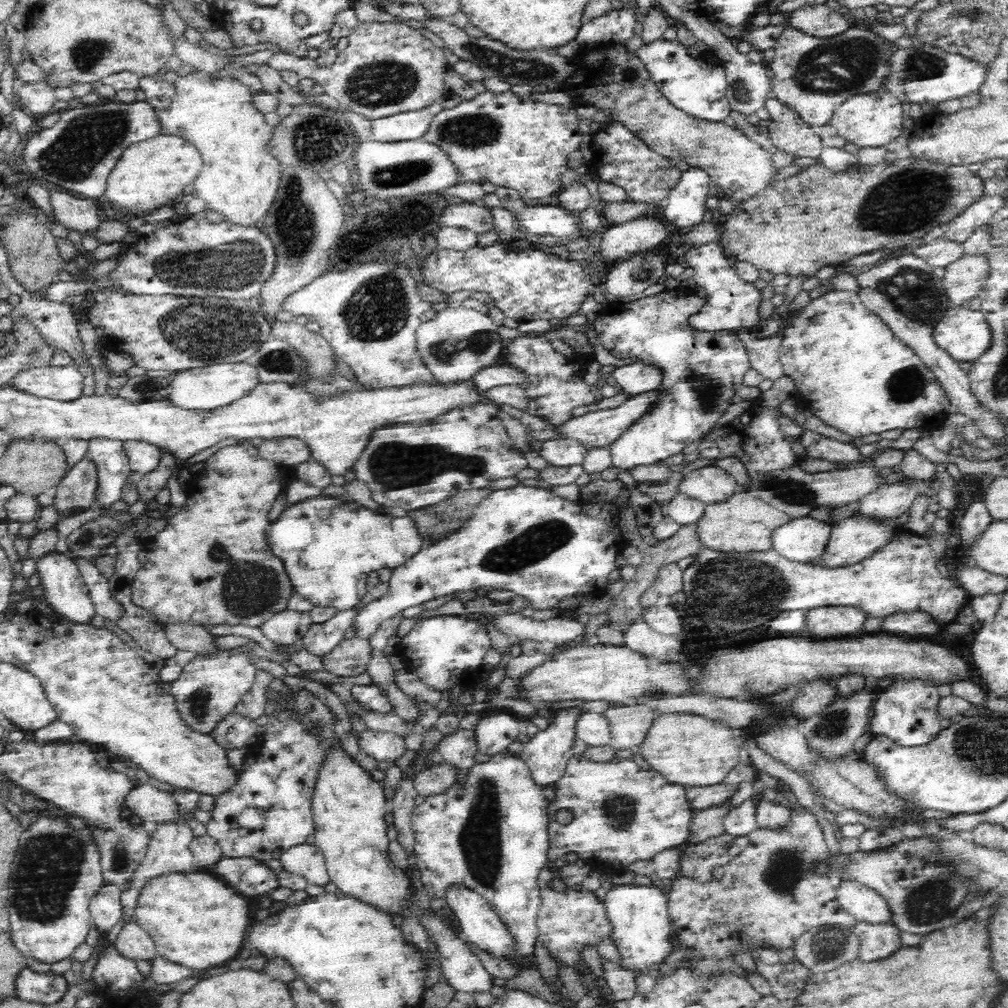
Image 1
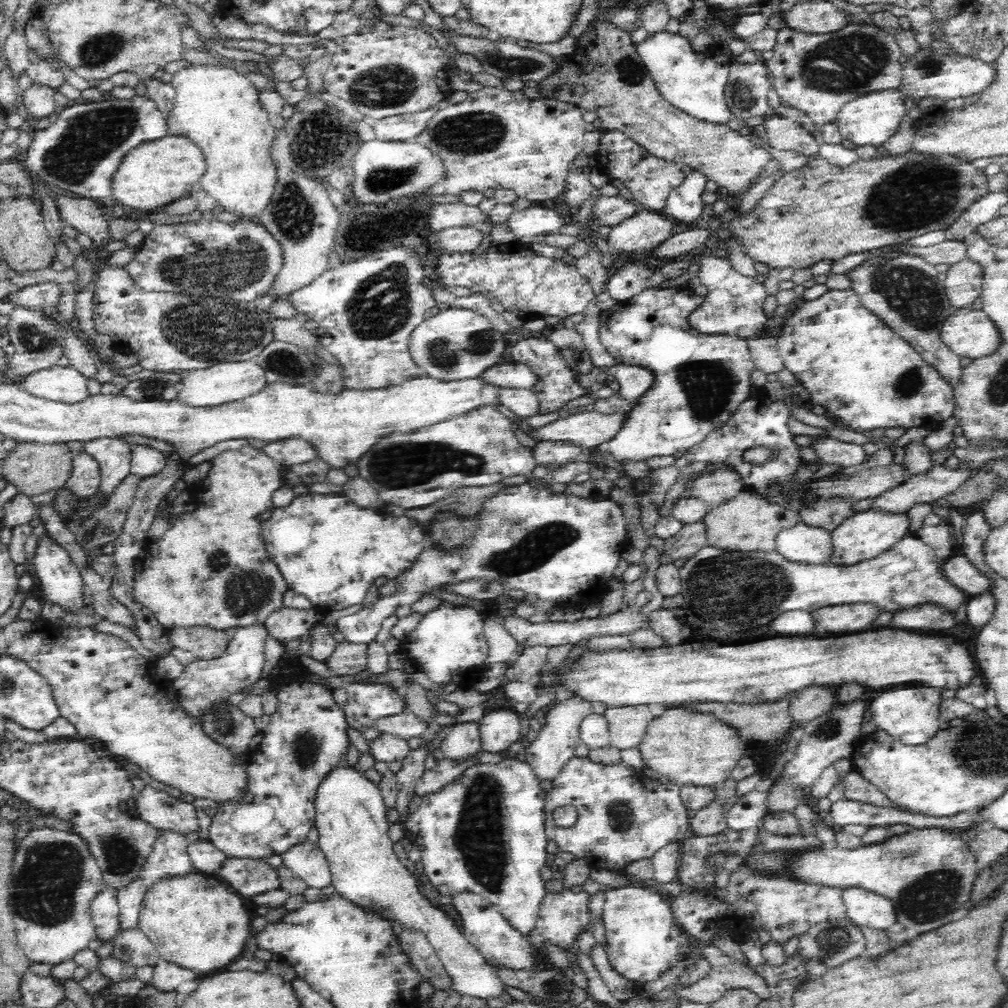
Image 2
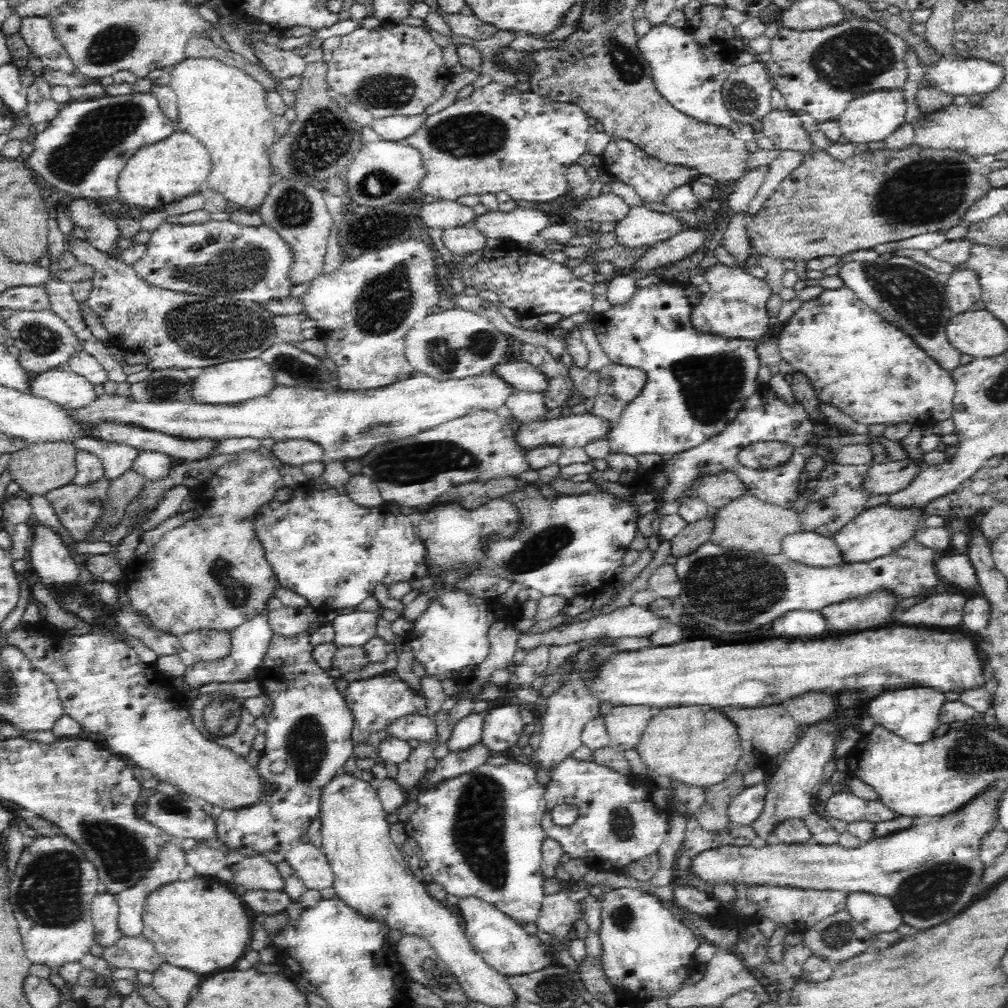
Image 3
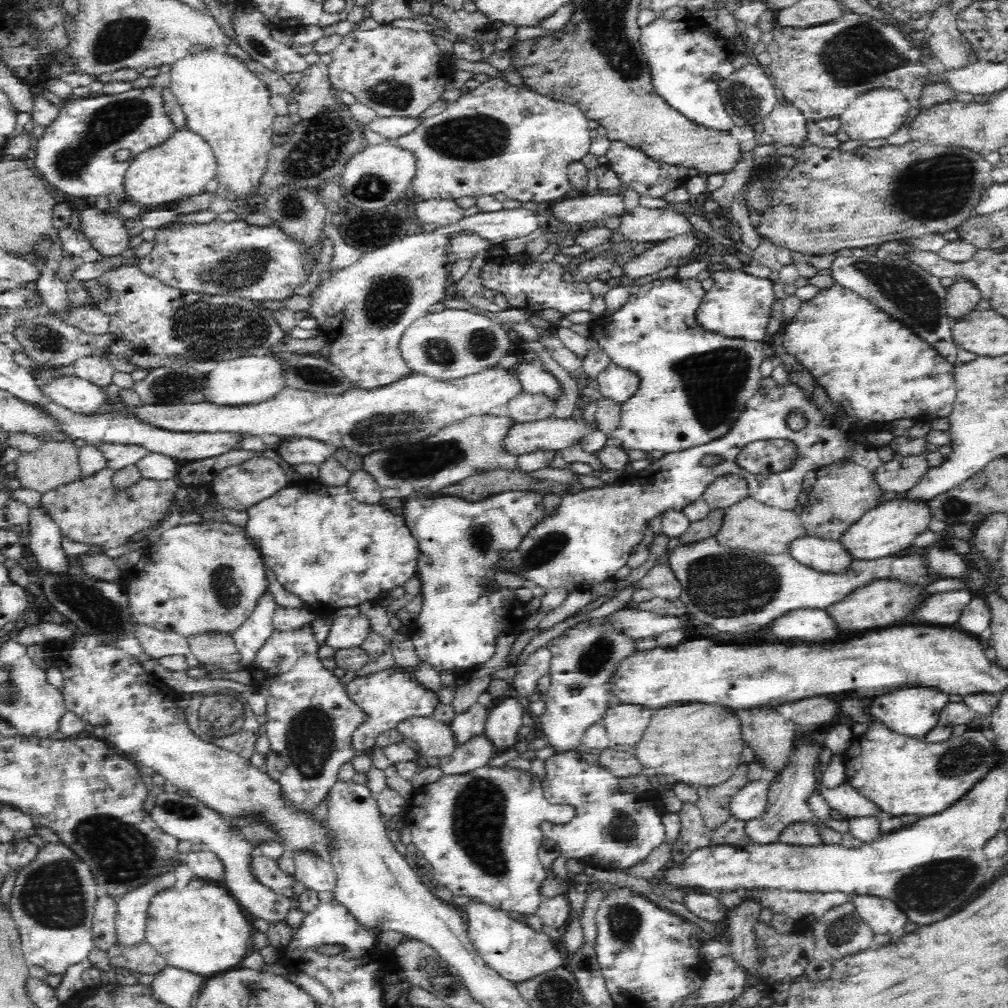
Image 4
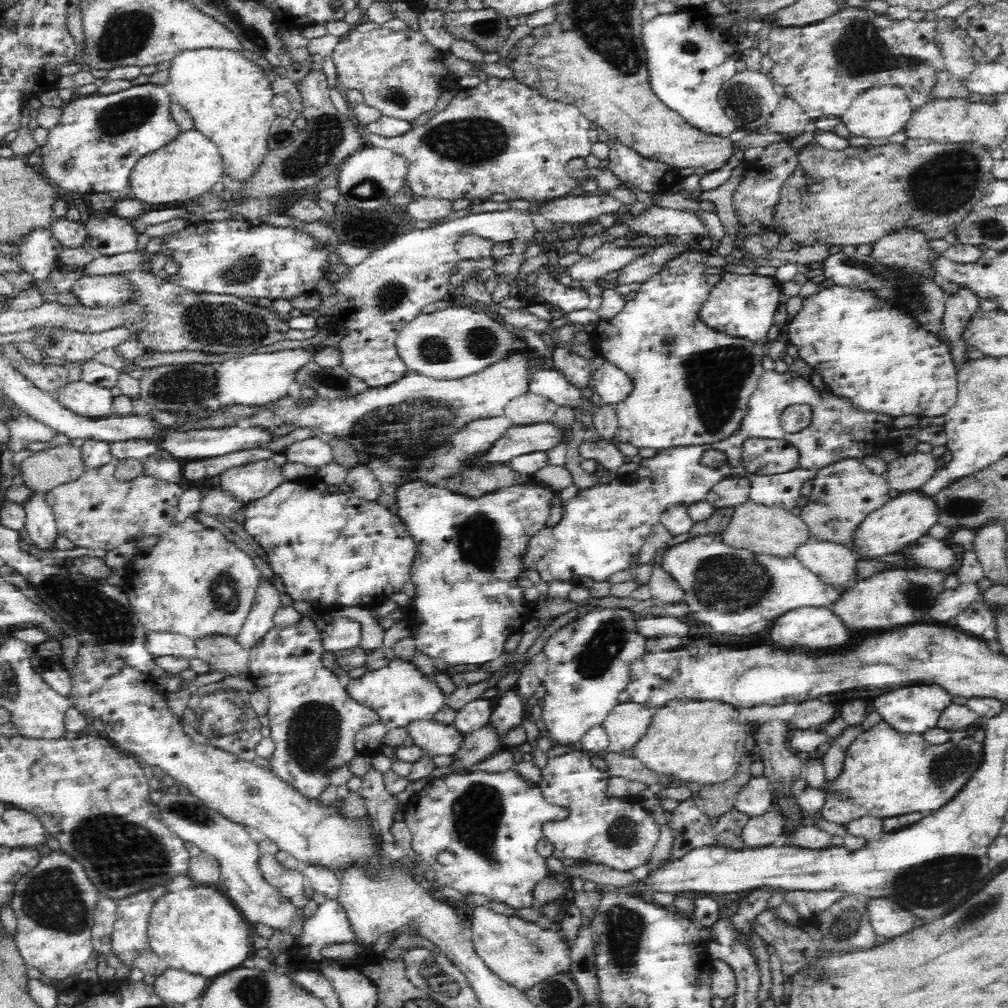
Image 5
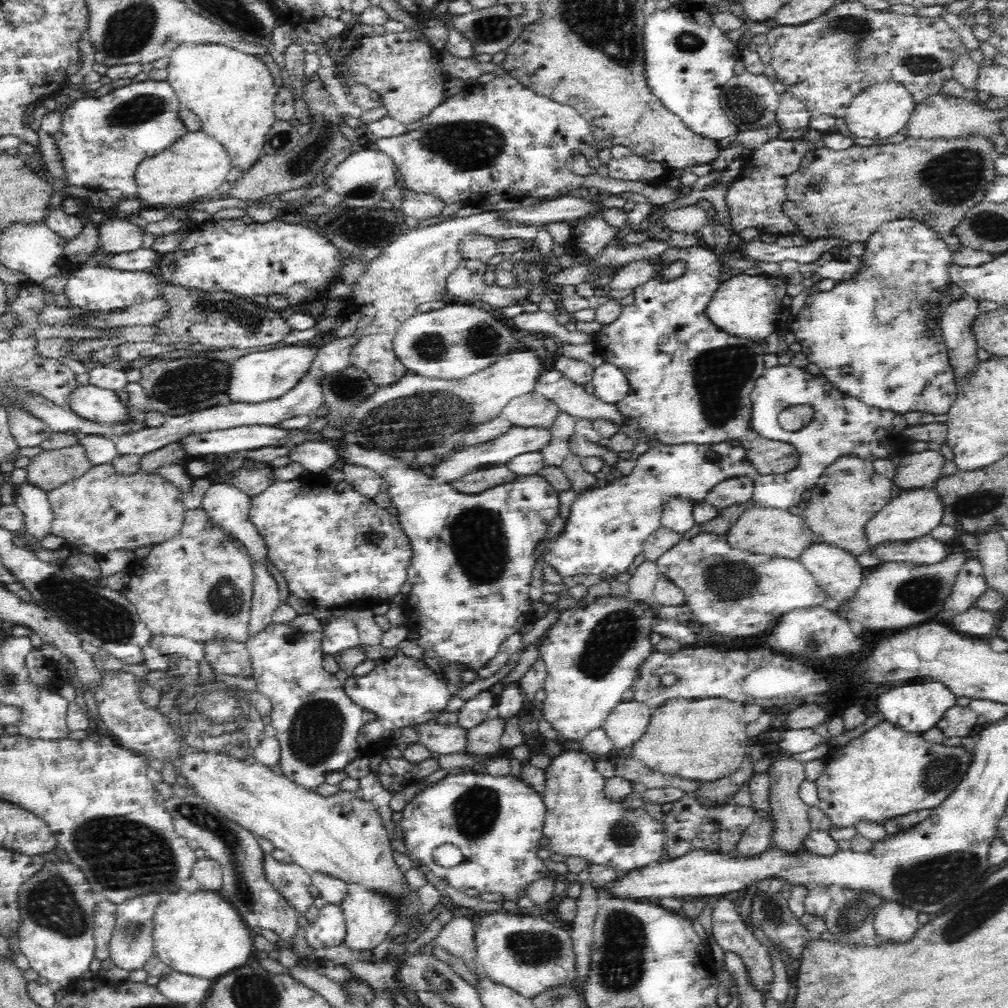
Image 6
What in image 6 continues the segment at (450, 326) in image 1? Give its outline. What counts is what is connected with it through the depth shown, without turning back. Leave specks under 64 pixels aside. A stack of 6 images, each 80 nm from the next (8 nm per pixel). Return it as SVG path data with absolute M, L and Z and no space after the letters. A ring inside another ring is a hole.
M452 303L444 307L418 313L416 316L406 320L398 330L393 340L393 349L397 358L403 366L414 374L422 377L439 380L460 380L477 374L497 362L503 355L512 351L512 344L517 341L512 337L512 332L507 325L502 325L498 319L488 316L488 312L474 308L473 306L459 303Z

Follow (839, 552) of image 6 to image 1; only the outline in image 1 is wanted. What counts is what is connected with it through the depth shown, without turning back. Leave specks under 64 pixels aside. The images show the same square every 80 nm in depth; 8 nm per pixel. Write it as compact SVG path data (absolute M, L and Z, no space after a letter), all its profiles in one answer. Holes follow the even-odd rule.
M808 515L790 519L771 534L774 550L794 562L808 563L823 553L831 535L832 523Z

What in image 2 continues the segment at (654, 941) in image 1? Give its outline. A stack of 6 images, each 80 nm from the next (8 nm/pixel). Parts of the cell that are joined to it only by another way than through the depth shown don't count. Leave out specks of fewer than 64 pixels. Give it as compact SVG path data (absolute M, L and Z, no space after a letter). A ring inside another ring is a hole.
M620 886L608 890L602 920L606 933L608 960L616 971L642 988L646 982L660 979L663 973L684 960L694 944L676 927L669 897L642 886Z

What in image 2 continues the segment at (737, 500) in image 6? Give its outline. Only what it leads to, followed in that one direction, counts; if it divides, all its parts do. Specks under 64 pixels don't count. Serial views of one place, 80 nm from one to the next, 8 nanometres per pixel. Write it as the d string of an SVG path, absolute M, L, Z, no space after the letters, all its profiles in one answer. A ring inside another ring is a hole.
M721 468L696 474L690 484L690 496L698 498L710 508L728 502L745 489L736 470Z

